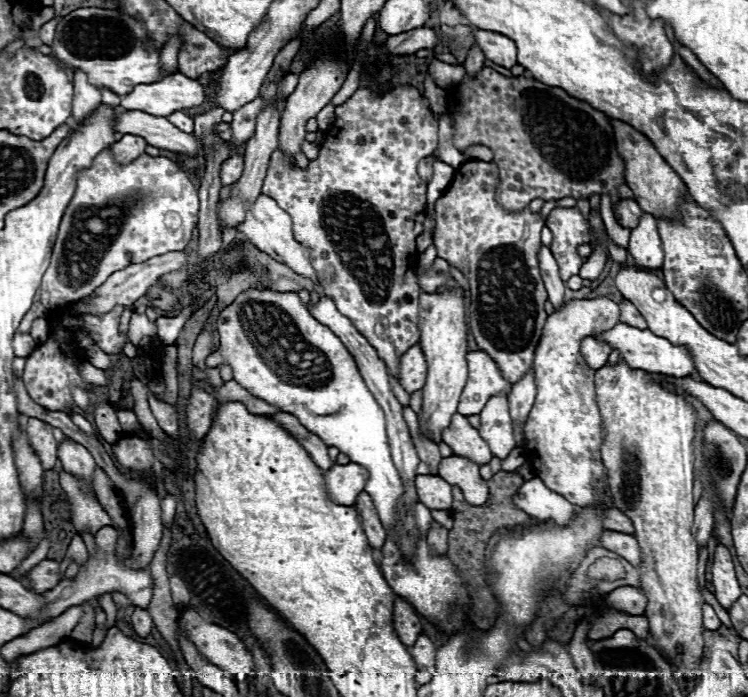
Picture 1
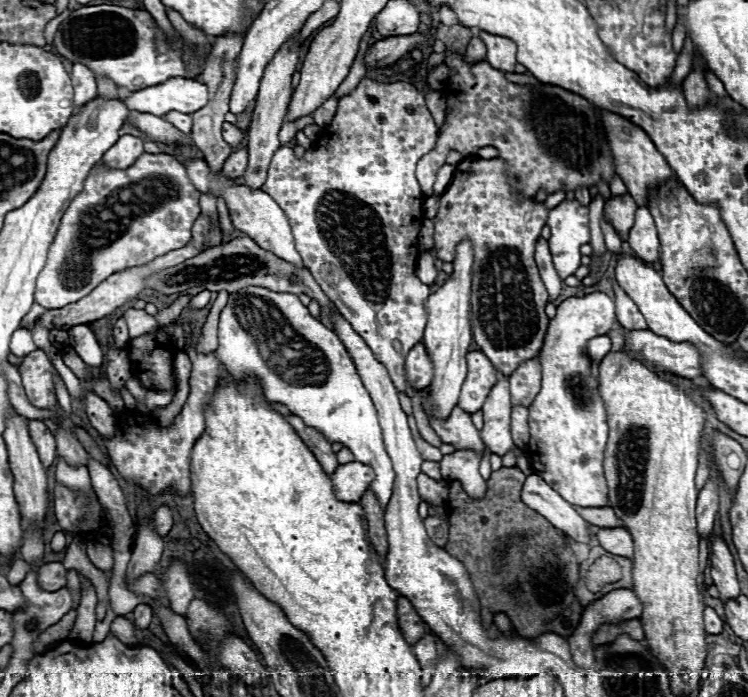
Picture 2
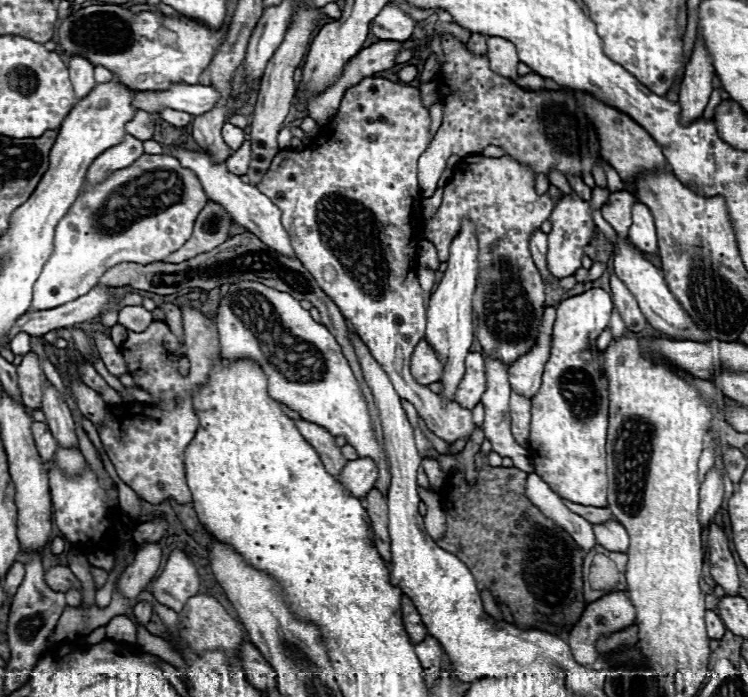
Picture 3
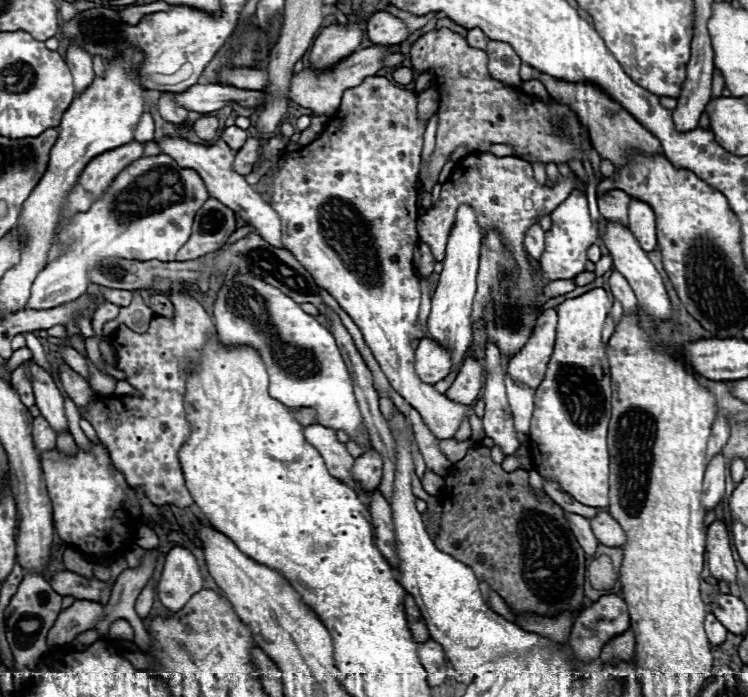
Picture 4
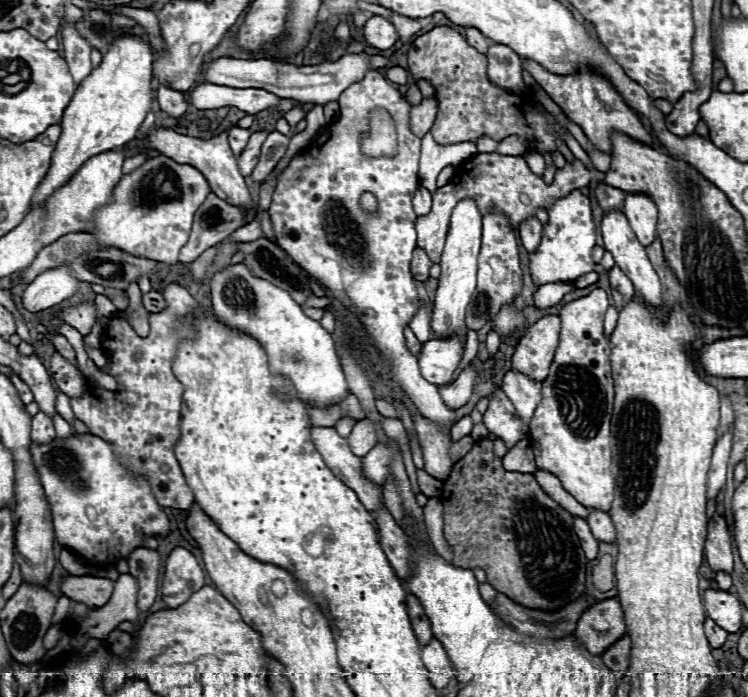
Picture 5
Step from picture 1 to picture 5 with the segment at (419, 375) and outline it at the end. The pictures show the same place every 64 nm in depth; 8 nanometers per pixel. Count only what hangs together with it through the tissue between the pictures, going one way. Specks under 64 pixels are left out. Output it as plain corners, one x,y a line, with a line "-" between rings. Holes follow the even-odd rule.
460,336
428,340
420,352
420,364
424,370
422,376
432,384
448,384
454,378
454,372
464,354
464,340

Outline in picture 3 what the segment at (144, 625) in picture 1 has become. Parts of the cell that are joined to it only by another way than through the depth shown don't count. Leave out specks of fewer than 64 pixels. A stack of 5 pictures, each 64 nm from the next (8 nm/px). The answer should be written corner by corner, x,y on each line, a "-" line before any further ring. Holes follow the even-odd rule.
138,602
138,604
134,606
134,614
136,614
138,622
148,624
148,620
150,620
150,616
152,616
152,606
150,606
150,602

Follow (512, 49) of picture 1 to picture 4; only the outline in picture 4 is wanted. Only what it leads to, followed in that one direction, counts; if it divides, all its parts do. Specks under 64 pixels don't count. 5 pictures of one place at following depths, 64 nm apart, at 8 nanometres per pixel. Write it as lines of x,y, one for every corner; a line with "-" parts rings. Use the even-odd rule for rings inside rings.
490,40
486,54
488,54
488,60
490,60
488,62
490,76
504,82
510,88
520,88
520,84
522,84
522,78
520,78
522,60
512,50
512,46
506,44
506,42

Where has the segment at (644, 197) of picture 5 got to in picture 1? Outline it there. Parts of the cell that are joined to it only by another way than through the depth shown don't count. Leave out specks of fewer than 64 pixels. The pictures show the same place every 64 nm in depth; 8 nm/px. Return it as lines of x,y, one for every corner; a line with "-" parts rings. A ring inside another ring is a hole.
644,212
640,216
638,226
632,228
628,252
634,258
634,262
642,268
656,270
662,266
664,252
658,238
658,230
656,230
656,218
652,214

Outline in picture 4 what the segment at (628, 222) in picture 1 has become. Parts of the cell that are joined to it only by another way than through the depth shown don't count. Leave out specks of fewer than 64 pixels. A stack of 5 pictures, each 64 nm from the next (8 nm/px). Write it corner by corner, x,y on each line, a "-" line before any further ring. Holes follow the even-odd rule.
608,190
606,194
598,196
598,206
600,206
600,214
606,220
614,220
614,222
622,222
626,224
626,206
630,202
630,196
622,190

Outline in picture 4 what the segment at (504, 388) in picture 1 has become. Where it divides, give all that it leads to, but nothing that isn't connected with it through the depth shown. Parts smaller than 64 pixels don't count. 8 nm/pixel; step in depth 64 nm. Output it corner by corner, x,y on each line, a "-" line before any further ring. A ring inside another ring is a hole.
466,358
456,380
446,390
446,398
456,404
472,404
482,386
482,366
476,358

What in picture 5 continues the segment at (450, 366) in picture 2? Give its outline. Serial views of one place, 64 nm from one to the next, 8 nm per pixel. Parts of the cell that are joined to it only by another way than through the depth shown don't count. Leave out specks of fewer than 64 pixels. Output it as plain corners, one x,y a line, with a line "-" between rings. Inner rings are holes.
472,198
460,200
452,210
446,246
440,260
442,274
438,278
438,290
436,290
434,308
432,308
432,330
436,332
438,338
450,336
450,334
460,334
460,336
466,334
464,314
470,302
470,294
476,288
476,258
480,252
480,232
482,232
482,214
476,202

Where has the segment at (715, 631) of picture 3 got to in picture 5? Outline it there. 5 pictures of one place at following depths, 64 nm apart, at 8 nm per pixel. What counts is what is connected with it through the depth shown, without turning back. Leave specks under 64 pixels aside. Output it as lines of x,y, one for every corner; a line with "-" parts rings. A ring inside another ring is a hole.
710,618
704,620
704,632
706,632
708,642
710,642
712,648
720,648
726,642
726,636
728,636
728,632
722,630
720,626
716,626
714,620
710,620

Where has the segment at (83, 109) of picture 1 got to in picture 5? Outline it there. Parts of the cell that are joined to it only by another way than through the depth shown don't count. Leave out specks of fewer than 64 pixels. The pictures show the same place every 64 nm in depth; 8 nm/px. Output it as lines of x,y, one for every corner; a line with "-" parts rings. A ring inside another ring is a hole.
66,22
62,26
62,42
64,42
64,58
70,66
70,72
76,80
76,84
80,84
92,70
90,64
90,44
88,40
84,40
72,22

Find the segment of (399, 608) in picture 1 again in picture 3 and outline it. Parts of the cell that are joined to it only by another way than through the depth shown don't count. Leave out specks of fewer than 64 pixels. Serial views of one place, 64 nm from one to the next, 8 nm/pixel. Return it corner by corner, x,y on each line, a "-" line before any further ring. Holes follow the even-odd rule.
408,596
402,598
402,618
404,618
404,626
406,626
408,634
410,634
410,640
414,644
422,642
428,636
428,630
422,624
422,618
420,618
418,610
416,610
416,606
412,604
412,600

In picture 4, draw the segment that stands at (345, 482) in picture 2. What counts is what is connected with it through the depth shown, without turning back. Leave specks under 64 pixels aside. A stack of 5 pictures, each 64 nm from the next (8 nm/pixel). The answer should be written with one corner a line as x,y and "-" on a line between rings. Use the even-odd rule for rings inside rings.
376,450
362,454
356,458
352,474
364,490
376,490
382,480
382,456

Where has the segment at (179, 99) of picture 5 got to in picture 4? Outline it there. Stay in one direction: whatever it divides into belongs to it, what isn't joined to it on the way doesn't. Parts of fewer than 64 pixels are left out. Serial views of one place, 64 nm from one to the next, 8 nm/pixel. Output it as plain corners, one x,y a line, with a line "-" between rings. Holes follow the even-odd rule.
162,92
160,94
158,110
160,110
162,118
168,120
168,122
172,122
172,124
182,124
186,120
186,116
188,116
188,110
184,106
176,104
172,92

